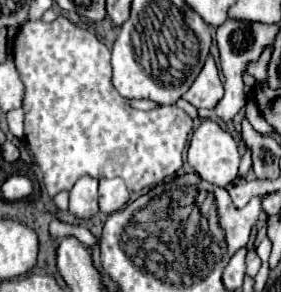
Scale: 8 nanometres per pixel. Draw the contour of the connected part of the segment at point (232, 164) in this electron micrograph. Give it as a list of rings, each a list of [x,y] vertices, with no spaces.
[[[203,120],[191,136],[187,160],[203,180],[225,188],[237,178],[241,154],[227,130],[213,120]]]

